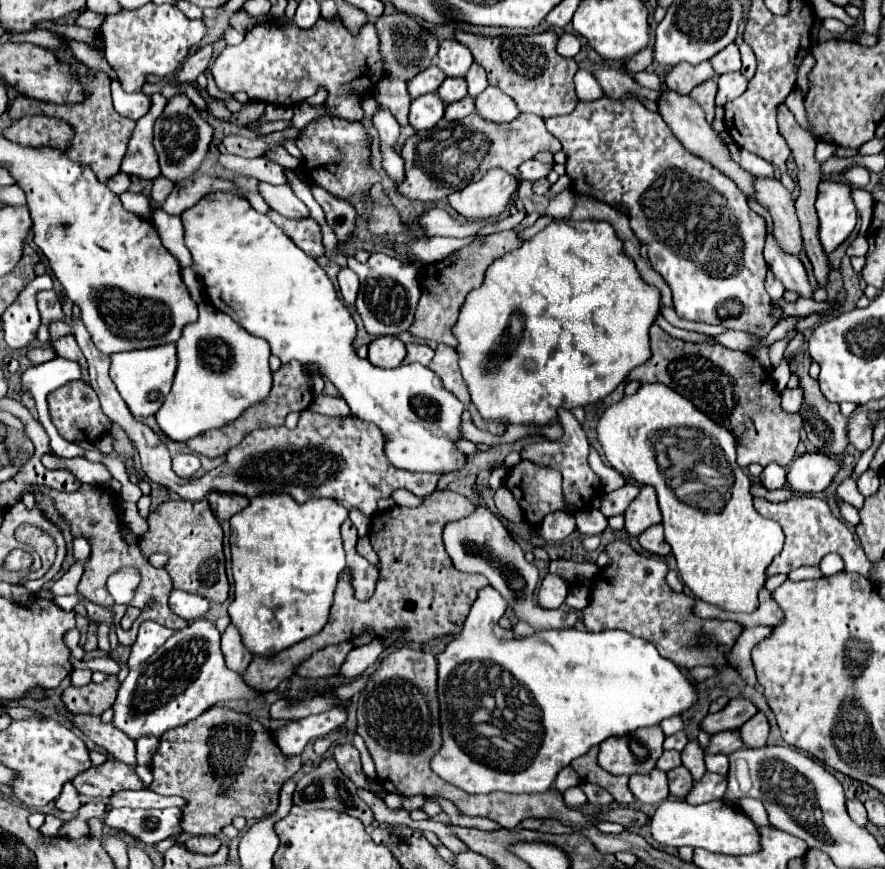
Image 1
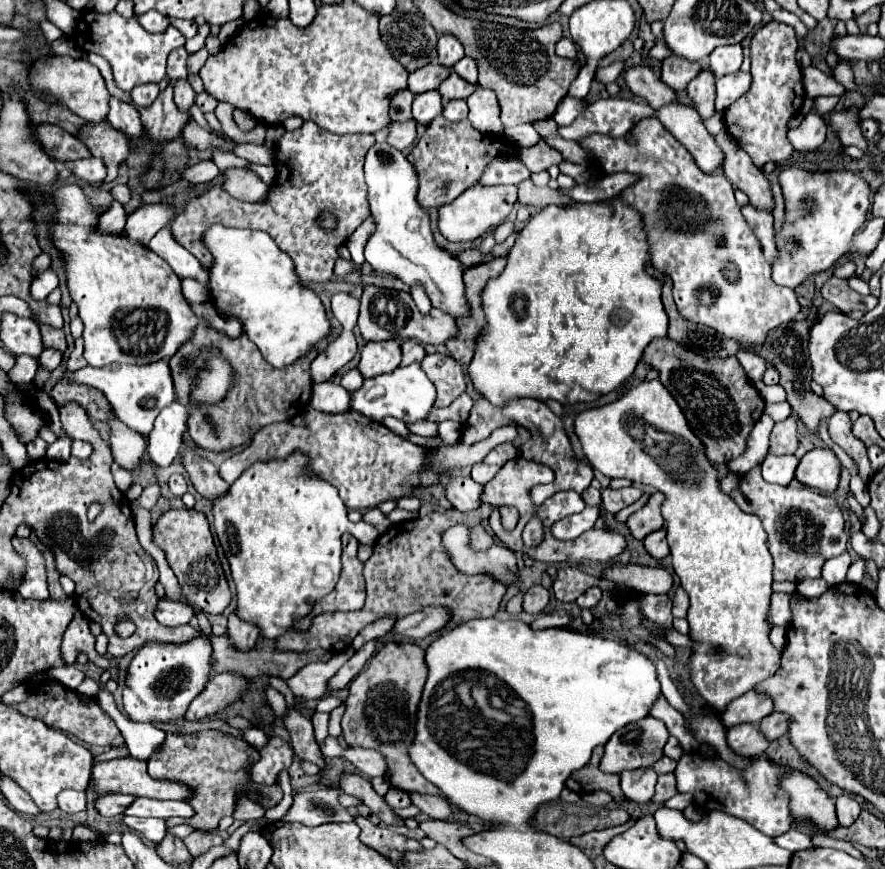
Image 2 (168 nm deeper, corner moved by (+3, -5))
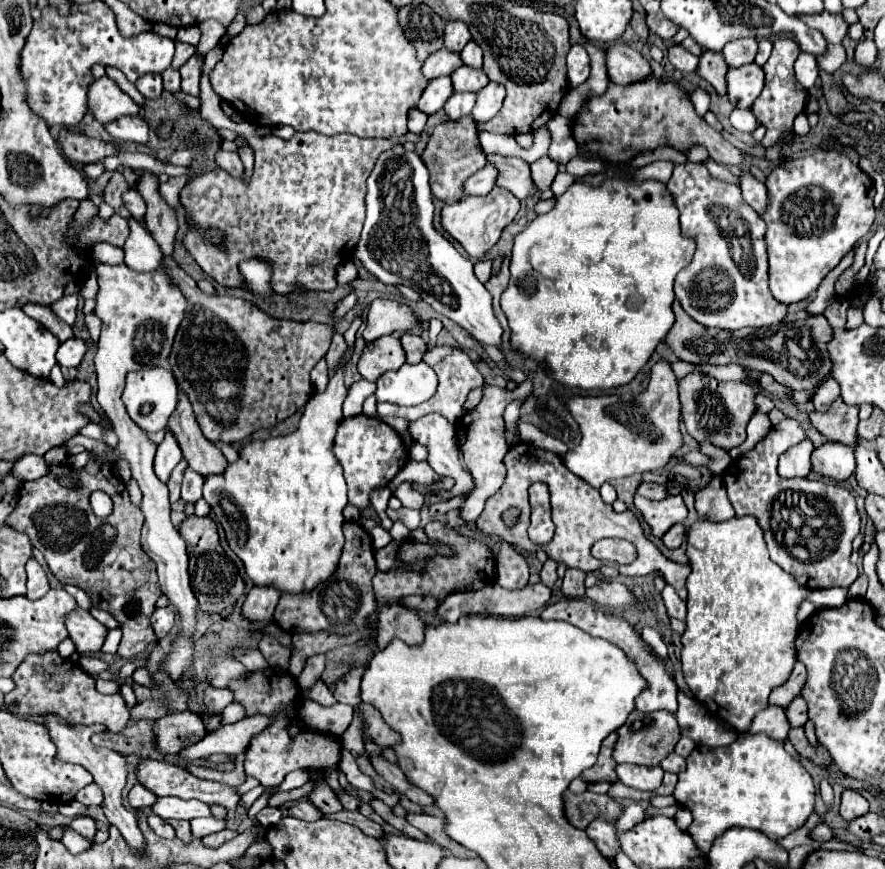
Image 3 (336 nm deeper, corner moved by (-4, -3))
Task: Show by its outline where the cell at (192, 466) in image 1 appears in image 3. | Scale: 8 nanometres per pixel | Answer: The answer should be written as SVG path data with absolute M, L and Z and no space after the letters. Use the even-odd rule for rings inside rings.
M185 469L181 483L181 499L195 503L201 497L201 487L203 487L203 477L191 469Z

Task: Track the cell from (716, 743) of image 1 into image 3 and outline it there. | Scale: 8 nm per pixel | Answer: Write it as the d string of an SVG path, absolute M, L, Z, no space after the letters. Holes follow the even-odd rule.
M767 707L761 713L757 713L757 717L753 717L747 733L767 733L769 737L773 737L775 741L785 741L787 733L789 733L789 723L785 717L785 709L781 707Z

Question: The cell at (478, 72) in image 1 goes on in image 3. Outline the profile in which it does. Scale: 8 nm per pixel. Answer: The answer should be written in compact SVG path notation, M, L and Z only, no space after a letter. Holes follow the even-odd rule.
M469 41L459 55L461 55L461 61L469 67L473 67L473 69L483 67L483 53L481 53L481 47L475 41Z

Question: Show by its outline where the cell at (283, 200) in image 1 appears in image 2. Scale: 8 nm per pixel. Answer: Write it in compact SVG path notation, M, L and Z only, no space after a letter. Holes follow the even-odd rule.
M230 167L222 173L222 177L224 177L222 189L240 201L258 203L258 199L262 199L262 195L266 195L268 185L256 173L248 171L248 169Z

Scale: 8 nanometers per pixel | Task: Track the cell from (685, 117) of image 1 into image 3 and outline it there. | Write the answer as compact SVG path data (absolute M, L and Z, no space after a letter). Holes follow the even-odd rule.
M613 45L607 51L607 73L617 85L633 85L653 77L649 61L635 49L627 45Z

